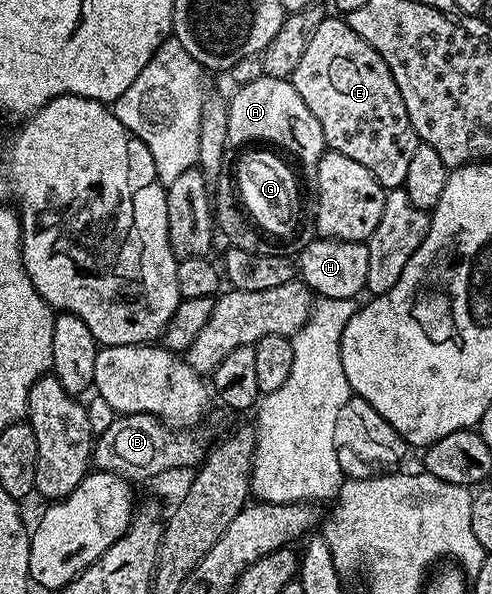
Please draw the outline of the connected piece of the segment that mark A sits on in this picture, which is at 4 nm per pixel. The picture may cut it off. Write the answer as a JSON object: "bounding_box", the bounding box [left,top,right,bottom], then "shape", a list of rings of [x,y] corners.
{"bounding_box":[227,76,327,167],"shape":[[[263,76],[255,82],[236,86],[235,92],[237,94],[227,101],[227,135],[230,146],[245,147],[249,145],[248,141],[270,141],[270,146],[278,150],[286,149],[294,153],[303,164],[316,167],[319,159],[327,152],[323,127],[319,127],[319,119],[311,115],[307,103],[303,103],[303,95],[295,91],[292,80]]]}

